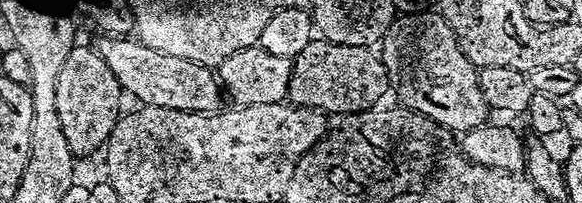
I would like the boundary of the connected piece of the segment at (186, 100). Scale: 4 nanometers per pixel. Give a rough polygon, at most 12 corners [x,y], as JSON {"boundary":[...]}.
{"boundary":[[102,35],[96,48],[138,105],[216,113],[211,66]]}

